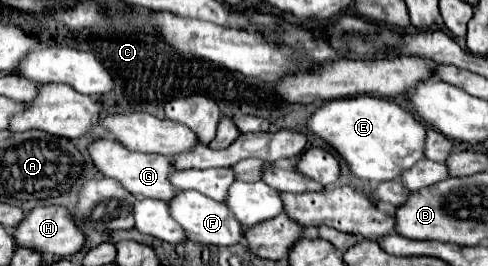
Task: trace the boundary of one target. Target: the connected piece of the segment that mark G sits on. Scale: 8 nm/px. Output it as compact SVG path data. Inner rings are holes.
M97 140L89 146L89 152L91 152L91 158L93 158L95 166L101 170L103 176L119 180L137 198L159 198L159 200L167 202L177 192L175 186L169 182L171 174L175 172L173 158L169 158L169 156L131 152L115 140Z

